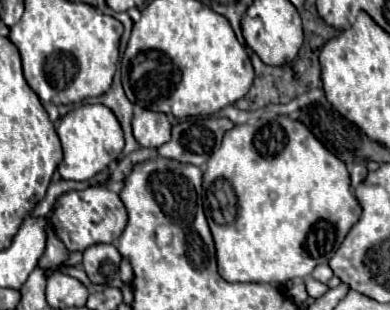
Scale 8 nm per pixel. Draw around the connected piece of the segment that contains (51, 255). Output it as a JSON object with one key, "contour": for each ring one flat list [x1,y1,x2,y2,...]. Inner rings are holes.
{"contour":[[49,227,49,243,47,243,45,255,41,257,39,267,55,267,63,263,67,257,69,257,69,251,65,251,65,245,53,235,53,229]]}

